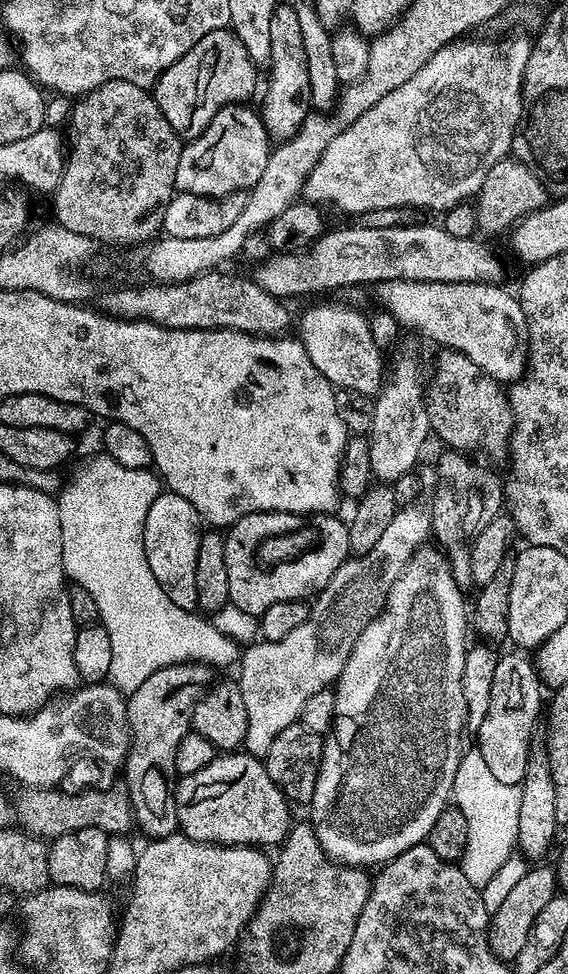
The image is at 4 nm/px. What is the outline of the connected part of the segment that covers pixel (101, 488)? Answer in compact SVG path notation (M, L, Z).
M107 454L99 455L85 466L68 489L65 487L59 493L58 503L65 577L93 596L98 605L99 623L110 634L112 657L108 680L119 692L131 694L138 690L138 686L142 686L142 682L146 682L146 678L150 678L150 674L166 666L201 662L219 669L227 664L235 665L242 655L241 645L226 638L226 634L218 634L211 619L174 606L174 602L170 602L162 590L158 578L150 574L150 562L146 562L144 549L144 527L150 506L154 506L154 498L158 498L162 491L159 475L148 468L130 470L126 466L118 466L118 462L111 460Z

